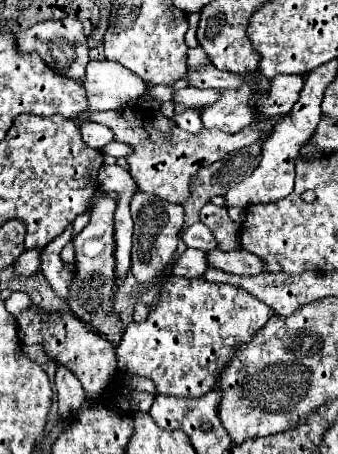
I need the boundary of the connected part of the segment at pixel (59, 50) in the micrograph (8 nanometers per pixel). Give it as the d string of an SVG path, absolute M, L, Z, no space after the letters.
M65 18L65 20L57 20L57 22L39 22L33 28L25 30L19 34L17 38L17 50L21 54L39 54L45 64L59 76L63 78L71 78L75 82L83 82L85 80L85 66L89 62L89 48L87 48L87 38L83 34L83 26L79 20L73 18Z

